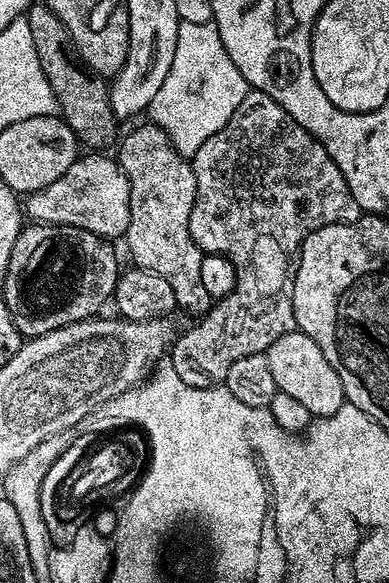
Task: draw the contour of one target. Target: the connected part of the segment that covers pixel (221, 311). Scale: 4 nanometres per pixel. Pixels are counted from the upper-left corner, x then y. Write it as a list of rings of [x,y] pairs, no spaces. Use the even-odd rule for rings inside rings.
[[[249,90],[247,97],[244,98],[244,104],[234,113],[234,117],[230,117],[230,121],[226,121],[226,125],[222,125],[222,129],[218,129],[218,133],[214,133],[214,137],[202,141],[202,145],[196,150],[195,155],[191,156],[190,162],[192,172],[196,178],[196,200],[190,209],[190,225],[188,226],[190,237],[200,246],[200,250],[205,253],[223,253],[227,255],[228,260],[236,270],[236,284],[225,299],[215,300],[211,309],[205,315],[199,316],[193,322],[196,324],[185,335],[178,336],[173,347],[171,344],[170,355],[172,351],[172,359],[170,359],[170,365],[178,373],[180,382],[185,383],[189,389],[212,389],[223,384],[226,373],[230,373],[230,365],[234,365],[234,361],[238,361],[241,357],[265,354],[268,347],[278,337],[297,330],[292,294],[294,293],[294,277],[296,276],[300,246],[303,245],[304,238],[310,232],[317,231],[319,227],[325,227],[331,223],[341,221],[352,223],[354,220],[361,218],[362,212],[358,201],[354,201],[354,197],[346,185],[343,173],[340,172],[338,165],[330,157],[330,153],[325,149],[324,144],[319,143],[309,131],[302,129],[302,125],[298,125],[298,121],[294,121],[294,117],[290,117],[290,113],[286,113],[286,109],[279,107],[274,101],[274,97],[270,97],[264,91]]]

